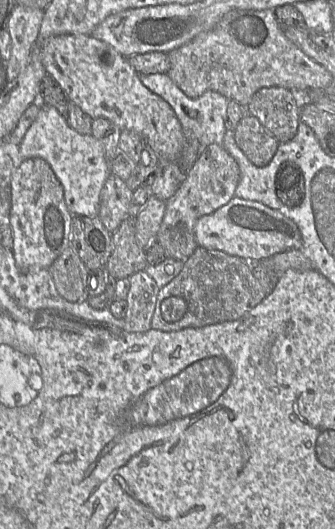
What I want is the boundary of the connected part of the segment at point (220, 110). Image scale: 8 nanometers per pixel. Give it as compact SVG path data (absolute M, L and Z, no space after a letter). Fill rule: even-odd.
M166 73L140 74L139 80L150 92L164 99L171 106L181 124L185 139L196 137L202 149L212 144L223 145L226 133L225 115L229 99L211 90L198 98L189 98Z

